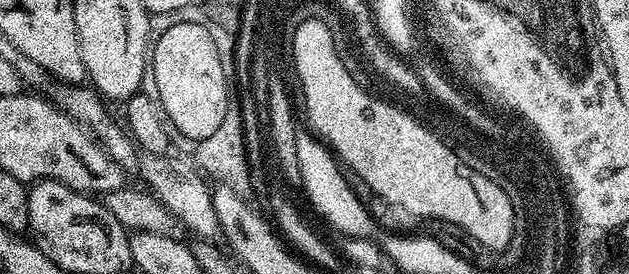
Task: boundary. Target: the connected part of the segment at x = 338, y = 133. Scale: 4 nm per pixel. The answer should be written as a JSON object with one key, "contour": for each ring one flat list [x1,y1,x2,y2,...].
{"contour":[[303,19,288,47,294,55,294,72,302,83,302,100,314,135,371,188,373,195,396,202,412,214,459,224,489,251,509,249,514,214,505,190,466,165,409,111,401,112,396,105,369,96,345,69,330,27,322,20]]}

